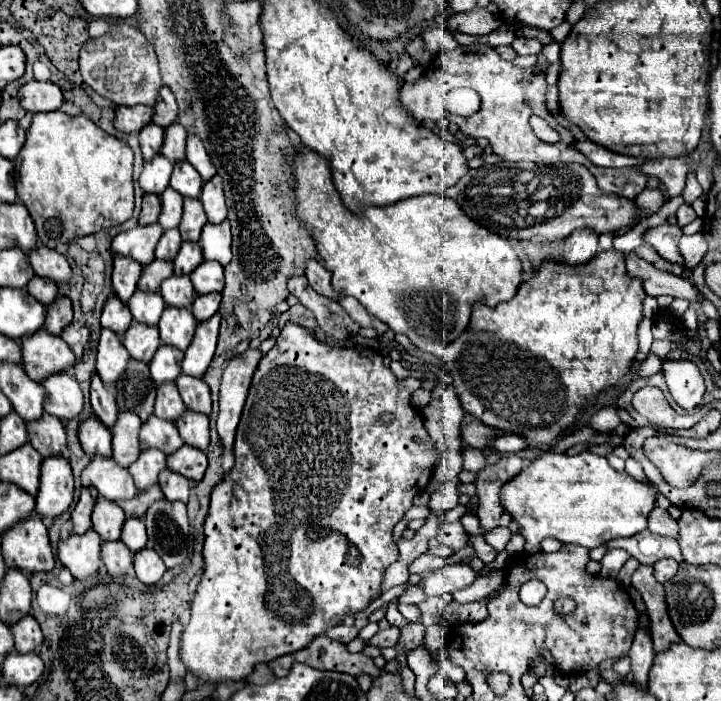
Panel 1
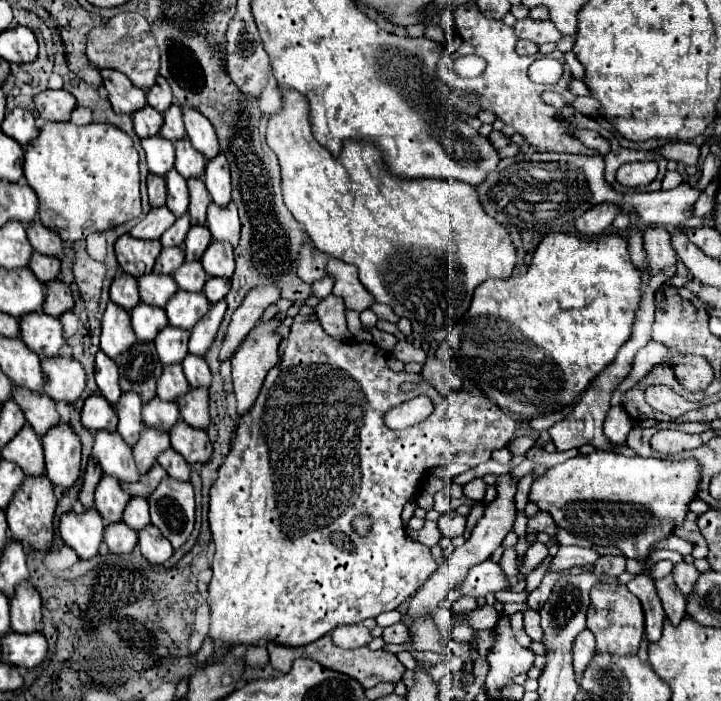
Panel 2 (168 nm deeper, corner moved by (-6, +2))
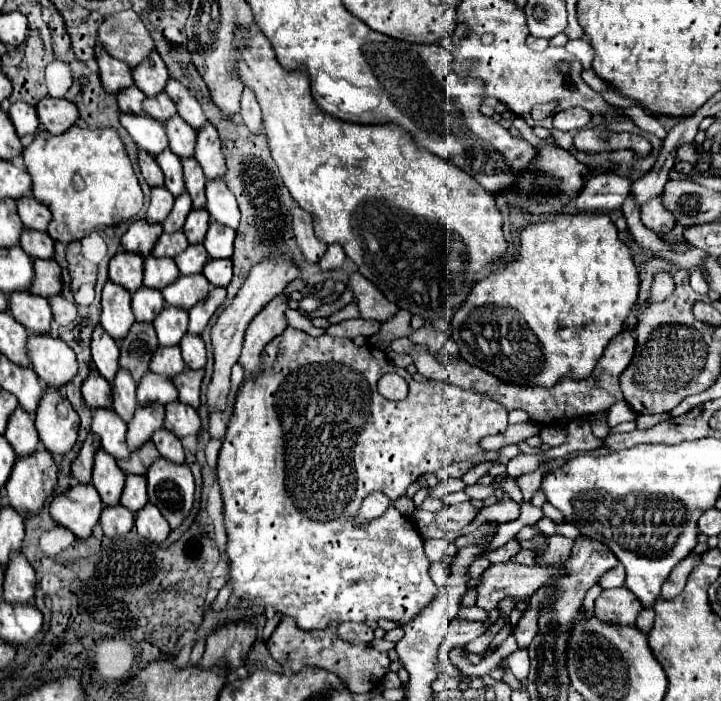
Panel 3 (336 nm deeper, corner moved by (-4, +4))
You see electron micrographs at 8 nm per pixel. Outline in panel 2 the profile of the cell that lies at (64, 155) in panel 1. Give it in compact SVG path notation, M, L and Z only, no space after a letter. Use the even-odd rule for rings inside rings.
M44 90L34 96L36 112L44 120L52 120L44 124L38 138L28 144L24 150L28 156L24 158L24 176L28 186L38 196L38 218L40 222L54 230L62 240L82 240L92 232L104 232L108 228L120 226L128 220L140 216L140 174L138 174L138 152L132 144L132 138L112 124L86 124L74 126L72 122L64 122L70 118L70 112L76 108L76 98L68 90Z

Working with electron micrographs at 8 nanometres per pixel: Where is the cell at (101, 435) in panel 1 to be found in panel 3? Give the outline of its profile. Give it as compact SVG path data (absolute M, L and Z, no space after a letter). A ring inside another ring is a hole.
M94 368L90 376L84 380L82 386L82 396L86 404L96 410L96 408L112 408L112 392L110 392L110 382L106 378L100 378L98 370Z

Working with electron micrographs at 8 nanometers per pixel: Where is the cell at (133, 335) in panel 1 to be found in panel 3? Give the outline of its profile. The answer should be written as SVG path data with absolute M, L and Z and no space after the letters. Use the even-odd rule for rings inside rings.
M142 286L142 290L136 290L136 294L132 294L132 312L136 316L136 322L152 322L162 308L164 298L160 290Z

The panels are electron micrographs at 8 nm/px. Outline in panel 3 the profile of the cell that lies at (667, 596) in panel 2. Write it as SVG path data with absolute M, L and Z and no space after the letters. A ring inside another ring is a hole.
M690 554L690 556L686 556L686 558L672 570L672 574L668 576L668 580L664 582L664 586L662 586L662 598L666 598L666 600L676 598L676 596L684 590L686 580L688 580L688 574L690 574L698 564L702 564L702 556L700 556L700 554Z

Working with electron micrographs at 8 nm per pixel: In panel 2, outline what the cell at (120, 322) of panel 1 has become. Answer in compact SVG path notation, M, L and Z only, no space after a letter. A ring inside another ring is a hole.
M126 274L118 276L112 286L110 286L110 300L114 304L118 304L120 308L124 308L126 312L130 312L138 302L140 302L140 296L138 296L138 282L136 278L130 278Z

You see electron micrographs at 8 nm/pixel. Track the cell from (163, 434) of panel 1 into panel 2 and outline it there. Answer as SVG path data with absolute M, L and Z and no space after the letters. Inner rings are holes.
M154 398L148 404L144 404L142 420L146 428L162 428L164 432L170 432L170 428L180 420L178 404Z

